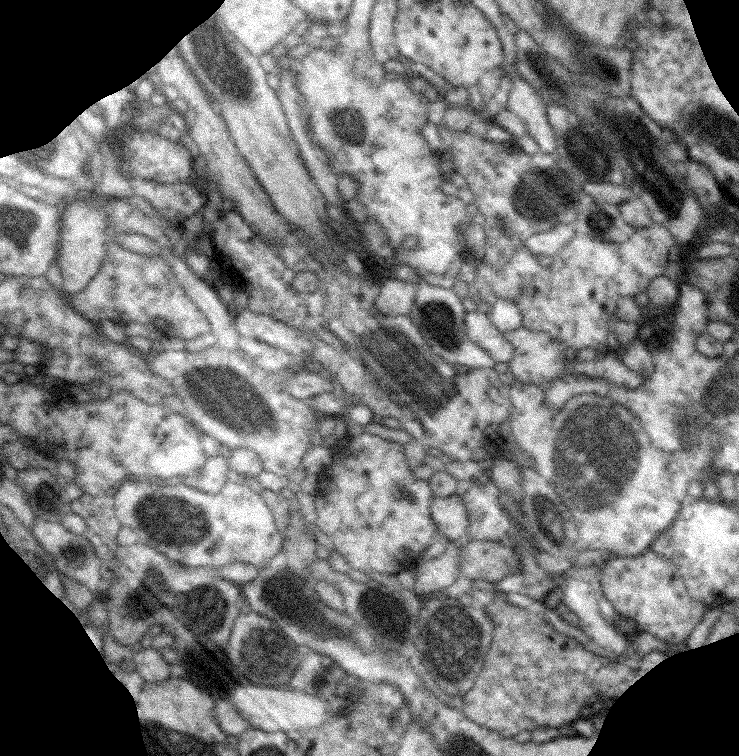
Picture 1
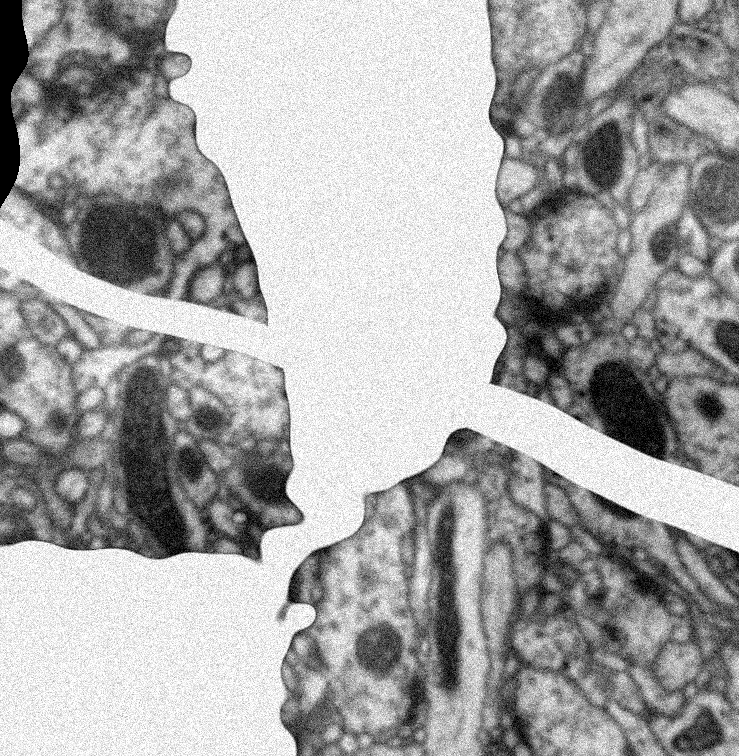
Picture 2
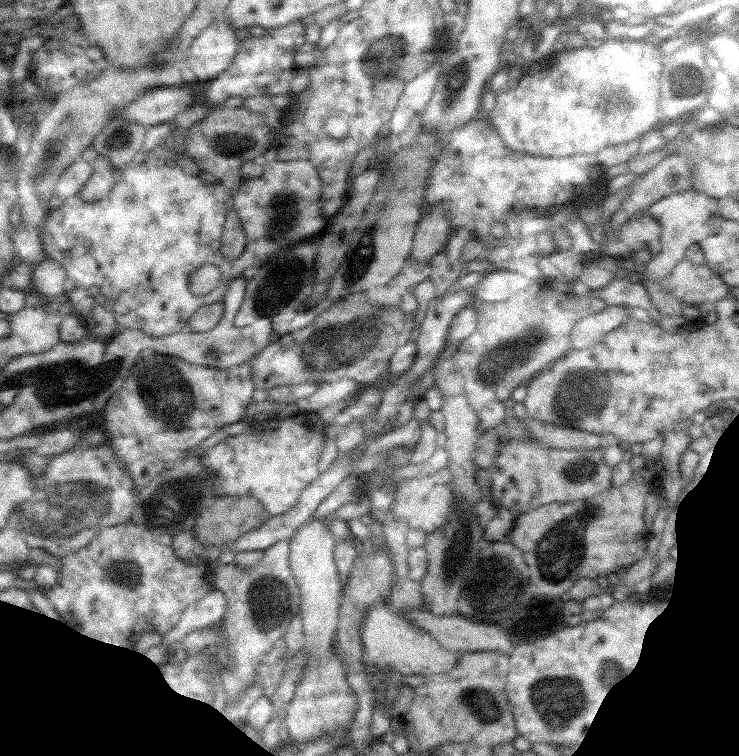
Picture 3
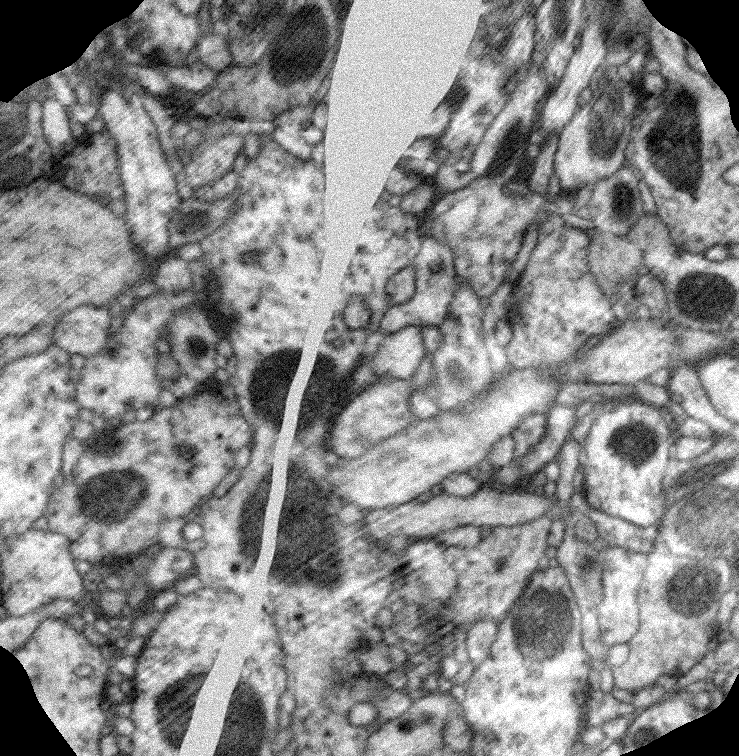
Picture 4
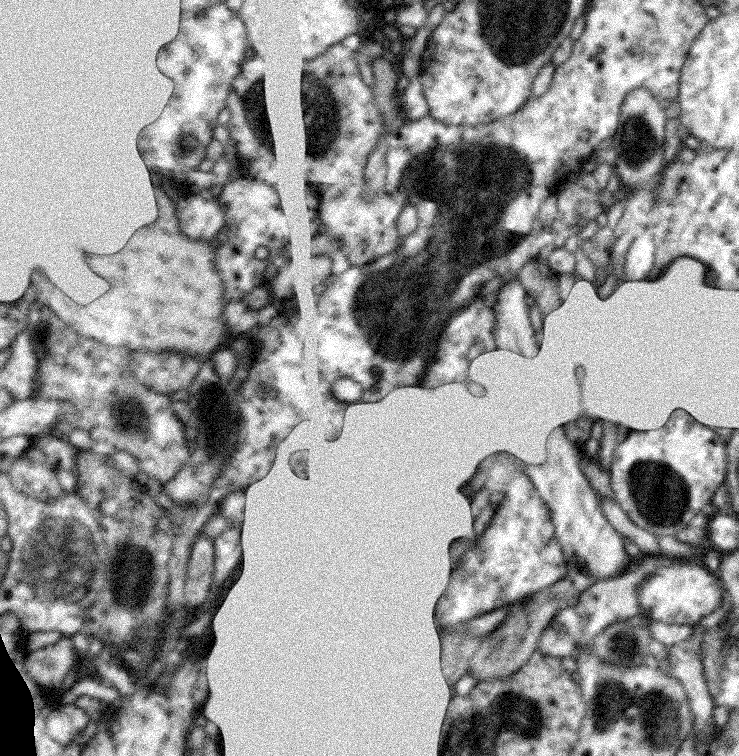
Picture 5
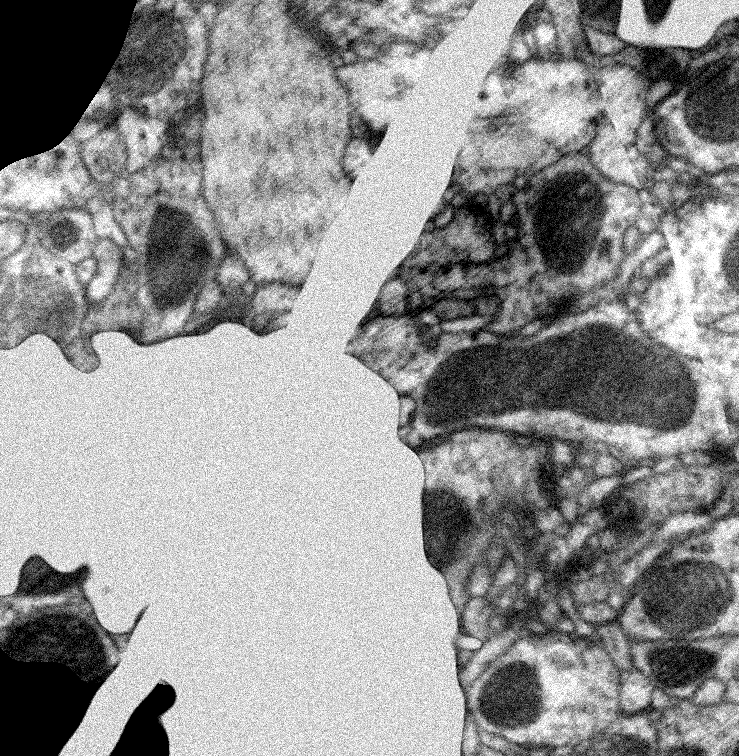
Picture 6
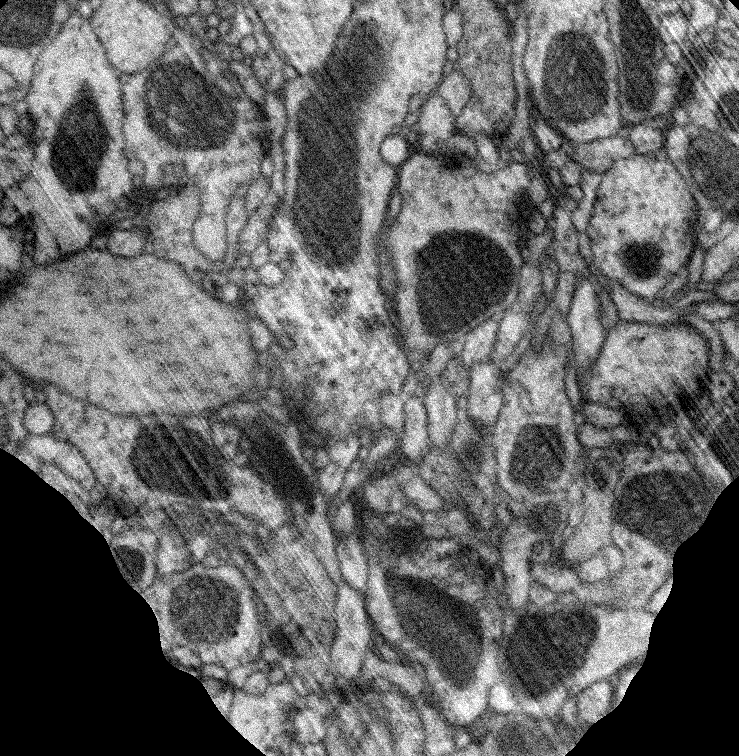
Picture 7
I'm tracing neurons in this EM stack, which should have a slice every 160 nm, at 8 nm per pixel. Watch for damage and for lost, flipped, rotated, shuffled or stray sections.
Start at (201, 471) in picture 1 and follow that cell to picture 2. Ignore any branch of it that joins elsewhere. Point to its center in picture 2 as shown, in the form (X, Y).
(689, 363)

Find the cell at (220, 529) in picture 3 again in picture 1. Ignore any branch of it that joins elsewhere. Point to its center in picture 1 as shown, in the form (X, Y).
(490, 561)

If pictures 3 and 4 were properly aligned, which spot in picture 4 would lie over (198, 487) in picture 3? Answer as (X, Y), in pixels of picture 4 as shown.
(568, 233)

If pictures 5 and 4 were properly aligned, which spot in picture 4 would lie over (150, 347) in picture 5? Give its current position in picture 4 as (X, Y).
(141, 218)

